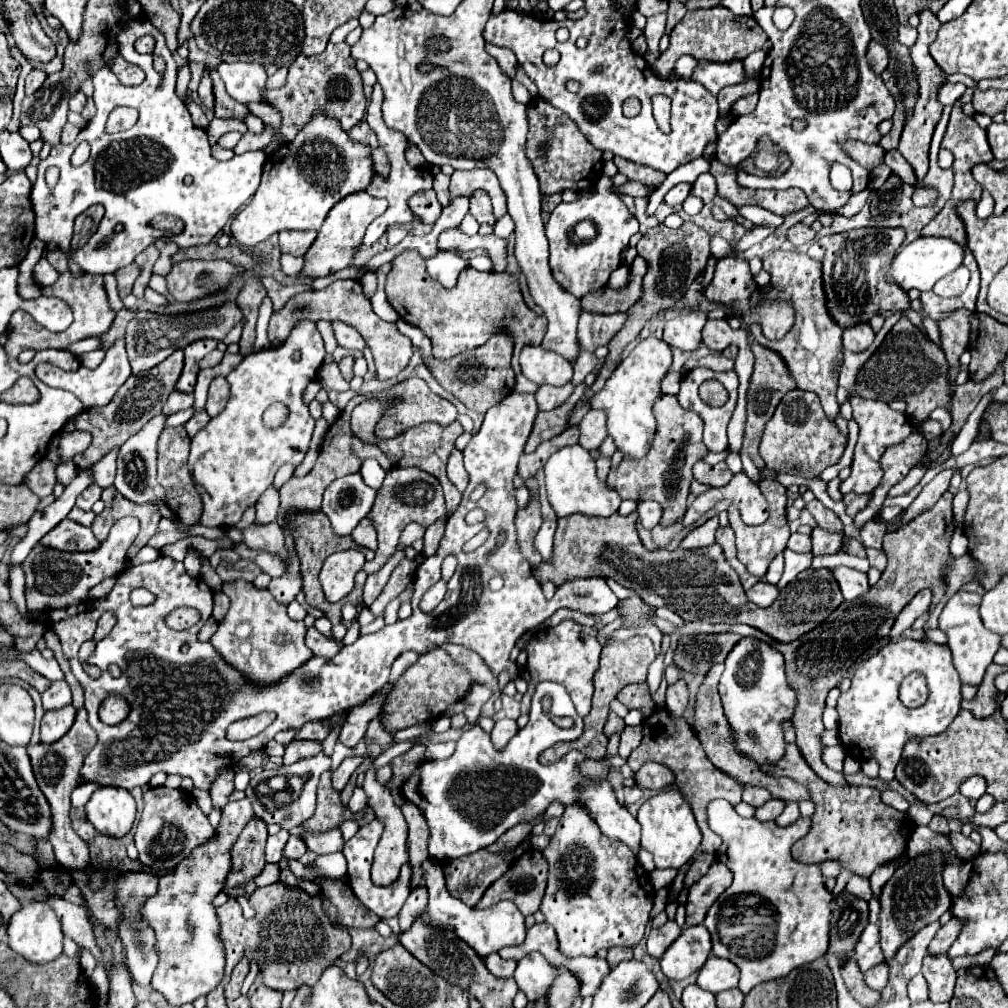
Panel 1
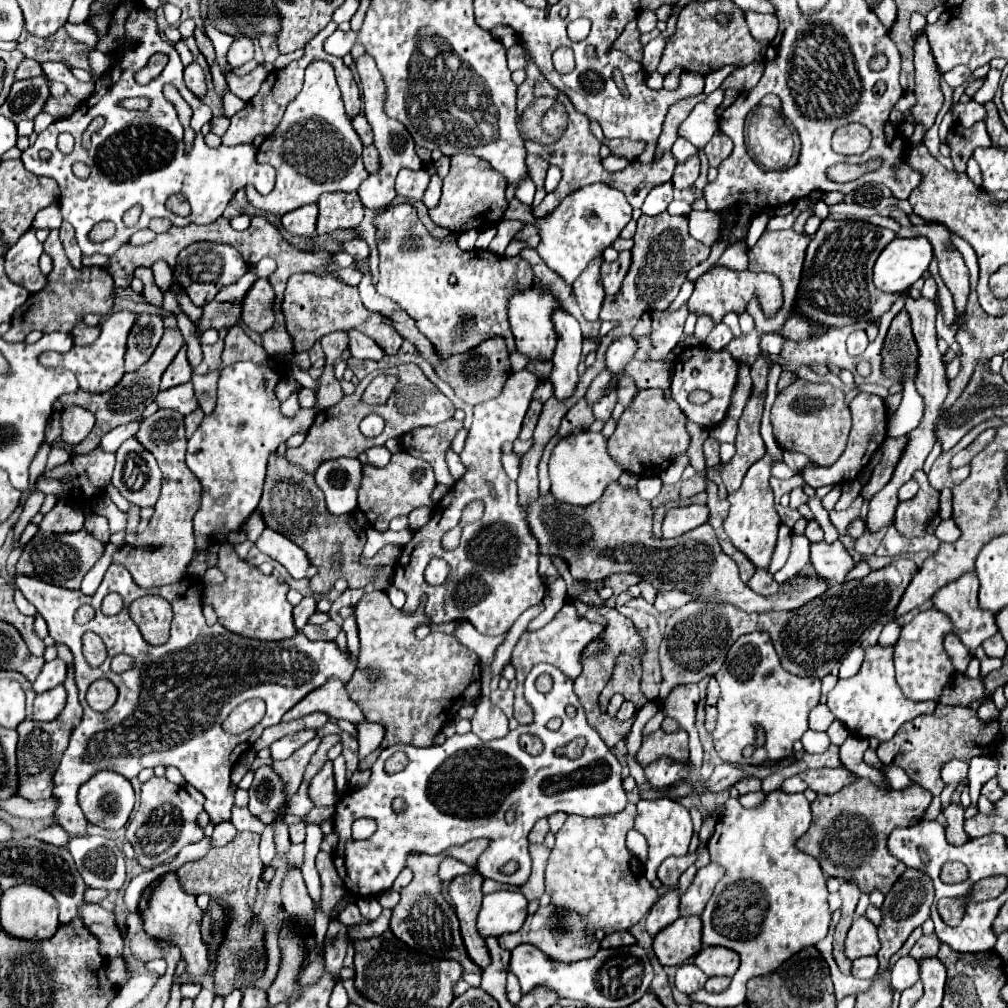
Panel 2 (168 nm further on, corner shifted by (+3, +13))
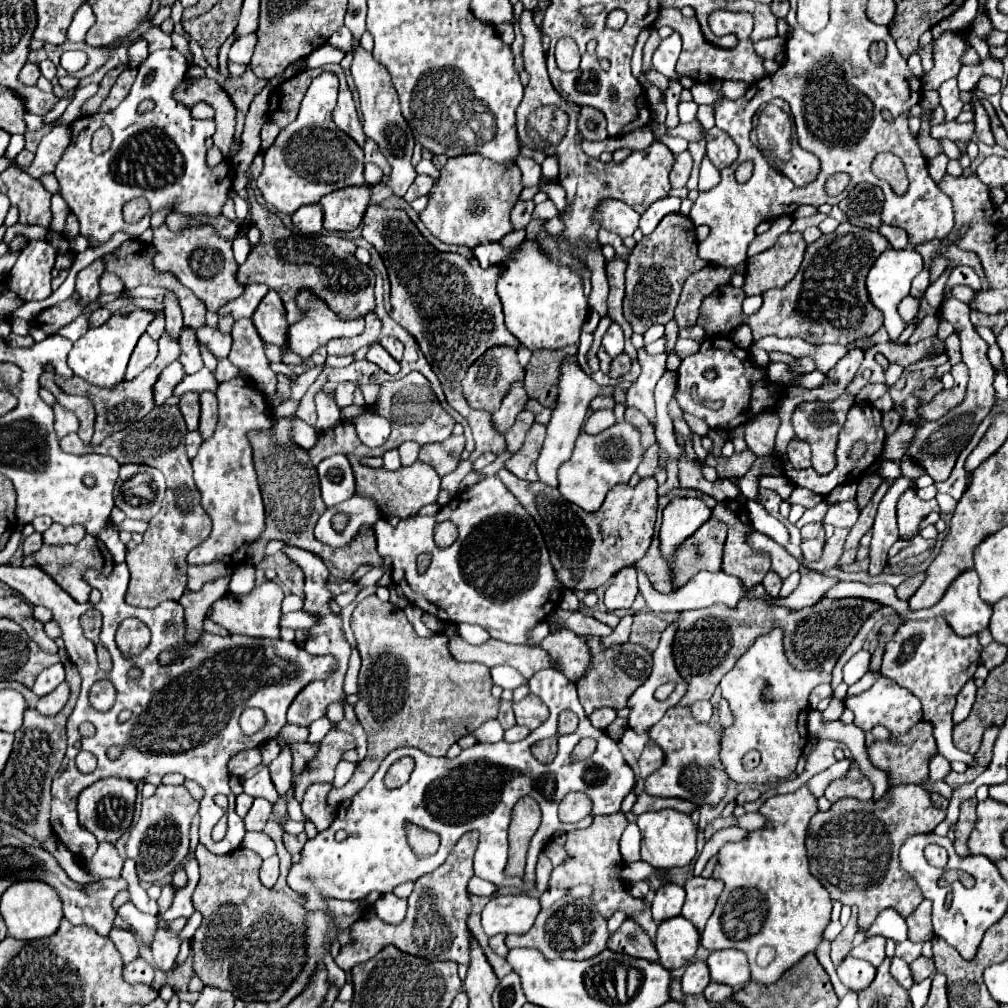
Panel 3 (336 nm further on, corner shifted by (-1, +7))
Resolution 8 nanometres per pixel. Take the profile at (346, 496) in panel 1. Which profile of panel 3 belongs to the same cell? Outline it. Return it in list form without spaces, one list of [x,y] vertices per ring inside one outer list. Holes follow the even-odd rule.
[[[333,454],[317,464],[321,498],[325,506],[335,506],[355,494],[355,478],[349,460],[343,454]]]

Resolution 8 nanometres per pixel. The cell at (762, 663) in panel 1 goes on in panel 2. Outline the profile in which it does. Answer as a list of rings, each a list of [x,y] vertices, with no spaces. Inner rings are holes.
[[[751,632],[739,636],[727,652],[721,670],[715,674],[721,696],[717,702],[719,718],[713,732],[715,750],[725,762],[735,764],[761,764],[763,760],[787,758],[793,750],[793,742],[799,740],[809,728],[809,712],[819,704],[821,680],[799,678],[781,668],[779,656],[771,644],[767,632]],[[761,724],[767,736],[765,746],[757,748],[753,756],[745,758],[743,748],[753,744],[755,726]]]

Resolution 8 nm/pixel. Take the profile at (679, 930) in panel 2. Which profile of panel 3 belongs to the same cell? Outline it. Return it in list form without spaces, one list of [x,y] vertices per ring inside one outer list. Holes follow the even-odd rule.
[[[683,916],[665,920],[657,928],[655,948],[659,952],[659,964],[667,970],[677,970],[689,964],[699,946],[697,928]]]

